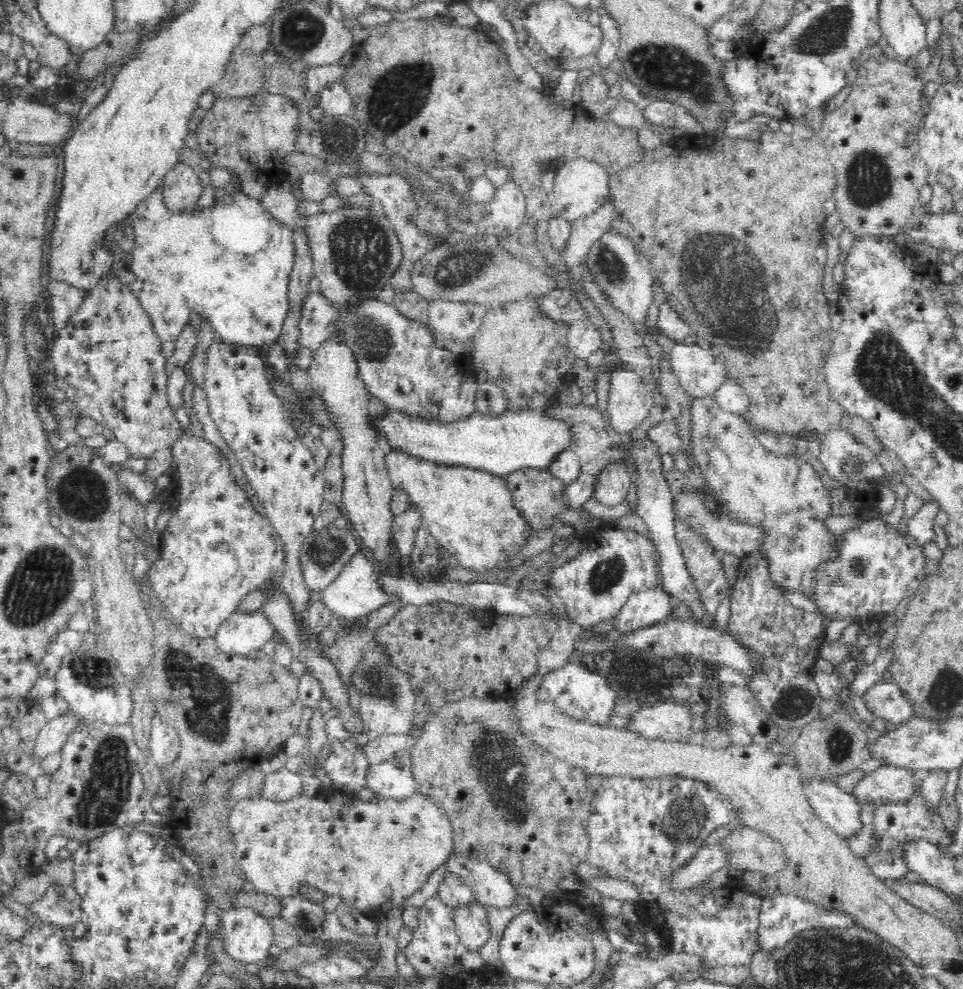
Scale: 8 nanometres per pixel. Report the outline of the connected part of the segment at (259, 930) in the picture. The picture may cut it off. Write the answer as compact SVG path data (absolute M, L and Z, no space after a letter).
M238 908L226 910L220 914L222 918L222 934L224 934L224 948L232 958L242 962L252 962L252 969L260 966L270 954L270 946L274 942L274 932L270 920L260 916L252 908Z

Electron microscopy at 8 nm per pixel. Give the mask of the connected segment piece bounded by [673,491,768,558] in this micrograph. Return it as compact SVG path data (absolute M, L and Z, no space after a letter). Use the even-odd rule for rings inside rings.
M690 491L673 495L673 513L676 520L679 519L689 530L696 532L701 540L718 550L720 554L730 553L743 558L749 553L755 553L758 551L762 540L766 538L766 534L768 534L768 527L764 527L762 523L750 524L746 521L738 521L736 518L728 517L726 514L715 515L711 513L702 501L693 496Z

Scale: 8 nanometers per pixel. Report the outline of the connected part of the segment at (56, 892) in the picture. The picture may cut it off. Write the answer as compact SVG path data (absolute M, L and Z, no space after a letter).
M54 882L42 899L25 906L30 915L27 919L28 925L41 921L59 925L68 931L77 922L85 921L86 918L76 889L73 885L59 882Z

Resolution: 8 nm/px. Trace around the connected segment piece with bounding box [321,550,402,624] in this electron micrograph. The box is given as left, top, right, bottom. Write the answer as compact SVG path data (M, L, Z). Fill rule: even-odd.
M363 550L352 556L352 560L340 572L340 575L322 590L322 602L334 612L343 624L357 623L364 620L373 610L387 602L402 601L398 596L386 594L377 583L377 569L371 561L365 558Z

